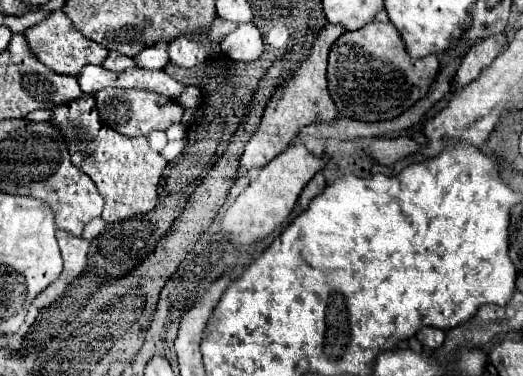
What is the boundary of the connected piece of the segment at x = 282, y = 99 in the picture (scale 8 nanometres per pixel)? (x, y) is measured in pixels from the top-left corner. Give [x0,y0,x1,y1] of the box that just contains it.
[241,24,343,170]

